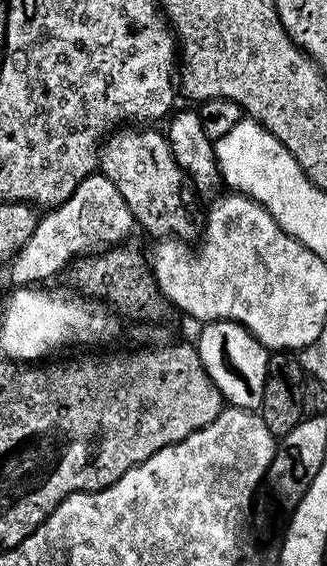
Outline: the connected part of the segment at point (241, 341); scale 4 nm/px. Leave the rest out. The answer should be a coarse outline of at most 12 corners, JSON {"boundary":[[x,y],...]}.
{"boundary":[[242,323],[204,324],[195,346],[230,407],[257,411],[270,352]]}

